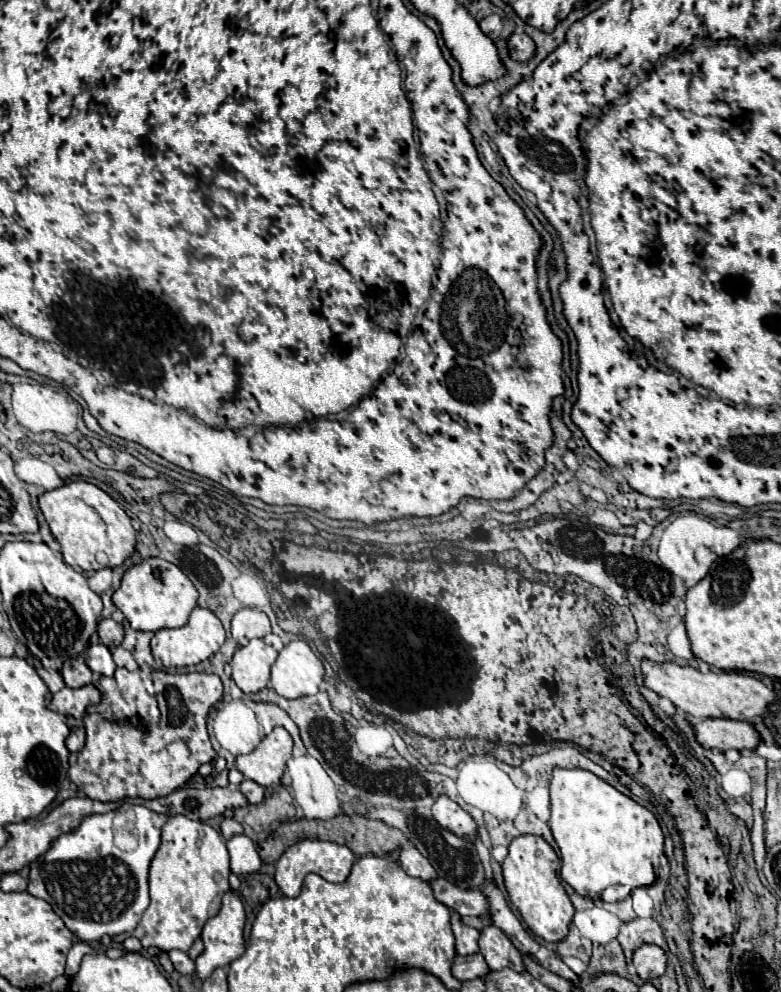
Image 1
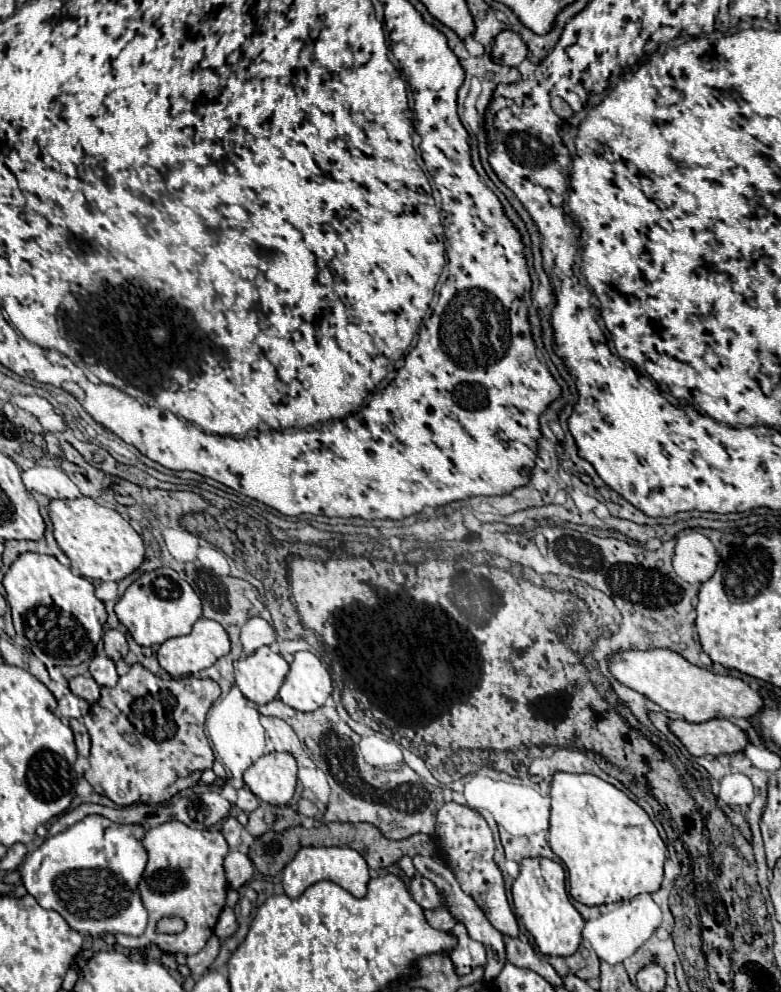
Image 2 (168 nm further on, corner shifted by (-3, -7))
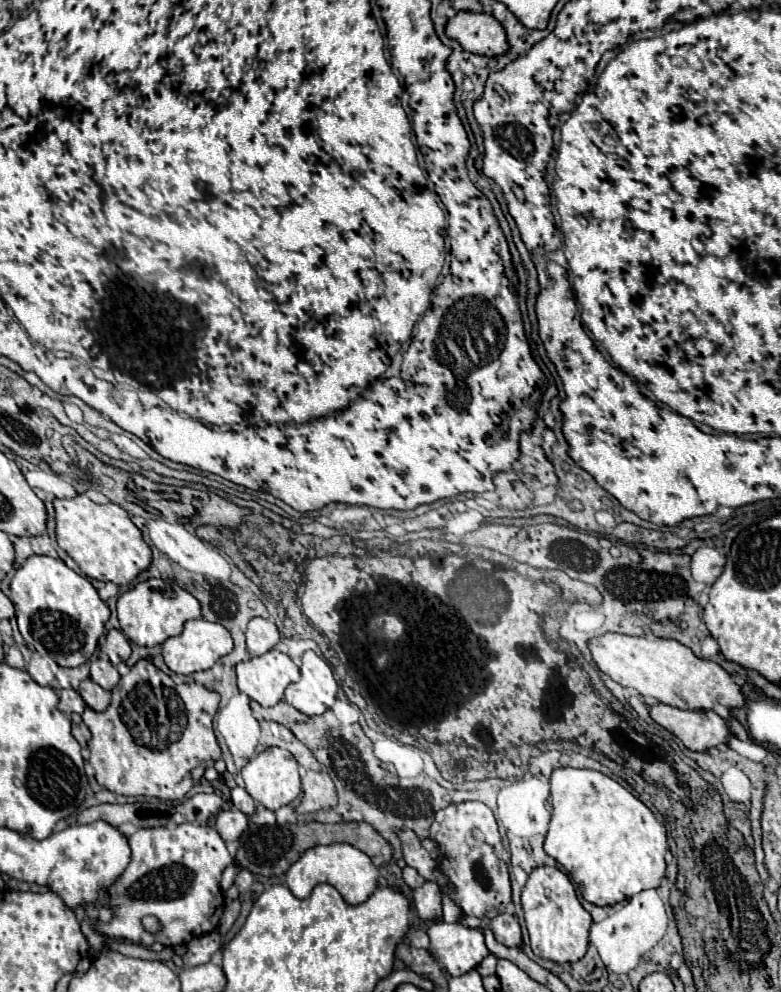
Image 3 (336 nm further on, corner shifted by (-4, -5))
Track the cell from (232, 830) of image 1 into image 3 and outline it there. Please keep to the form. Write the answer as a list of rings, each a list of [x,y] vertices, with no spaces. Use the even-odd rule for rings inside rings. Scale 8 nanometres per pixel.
[[[222,810],[216,814],[214,828],[224,842],[230,842],[242,836],[242,832],[246,830],[246,824],[248,824],[248,818],[240,810]]]

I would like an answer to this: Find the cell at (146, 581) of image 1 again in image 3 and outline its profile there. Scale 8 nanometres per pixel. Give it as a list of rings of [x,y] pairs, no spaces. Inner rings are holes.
[[[158,578],[140,582],[132,590],[124,592],[117,600],[116,609],[122,632],[138,646],[158,646],[166,638],[178,636],[188,620],[202,618],[200,602],[192,594],[170,580]]]

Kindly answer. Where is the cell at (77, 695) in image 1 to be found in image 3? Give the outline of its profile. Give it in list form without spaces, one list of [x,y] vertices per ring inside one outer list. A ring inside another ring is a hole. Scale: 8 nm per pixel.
[[[70,688],[70,690],[60,690],[58,694],[60,694],[60,706],[58,708],[62,712],[66,712],[66,714],[72,714],[72,712],[82,714],[84,712],[86,704],[77,691]]]

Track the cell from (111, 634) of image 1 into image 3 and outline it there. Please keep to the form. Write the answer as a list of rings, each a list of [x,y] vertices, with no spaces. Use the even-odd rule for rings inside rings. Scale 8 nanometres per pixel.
[[[110,630],[108,632],[104,650],[106,650],[106,654],[108,654],[108,658],[114,666],[130,658],[130,642],[120,630]]]

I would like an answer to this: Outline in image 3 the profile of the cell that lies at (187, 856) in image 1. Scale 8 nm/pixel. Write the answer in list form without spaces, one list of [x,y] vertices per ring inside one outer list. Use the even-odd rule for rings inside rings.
[[[202,824],[140,828],[128,838],[128,846],[132,850],[130,864],[108,888],[112,920],[92,920],[92,930],[108,938],[132,940],[146,948],[154,942],[164,946],[188,944],[192,938],[216,930],[224,912],[220,878],[224,868],[232,864],[232,856],[214,828]],[[148,914],[162,922],[162,934],[152,936],[142,928],[140,920]]]

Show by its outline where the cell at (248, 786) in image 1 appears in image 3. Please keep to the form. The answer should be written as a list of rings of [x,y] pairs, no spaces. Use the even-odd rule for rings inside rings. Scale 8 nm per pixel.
[[[238,786],[232,790],[232,804],[234,804],[234,808],[238,808],[244,814],[252,814],[256,810],[252,796],[244,788],[238,788]]]

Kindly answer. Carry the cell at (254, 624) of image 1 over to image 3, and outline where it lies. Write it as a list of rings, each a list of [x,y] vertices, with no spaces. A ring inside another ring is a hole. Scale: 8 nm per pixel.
[[[252,618],[246,630],[246,646],[250,656],[262,656],[272,650],[280,640],[280,632],[274,622],[266,618]]]

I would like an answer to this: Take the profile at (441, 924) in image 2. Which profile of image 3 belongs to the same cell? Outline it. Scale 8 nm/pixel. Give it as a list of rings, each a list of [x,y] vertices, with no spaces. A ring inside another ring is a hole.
[[[424,882],[420,888],[414,890],[414,898],[412,898],[418,916],[422,920],[440,920],[442,918],[442,892],[438,888],[438,884],[432,882]]]

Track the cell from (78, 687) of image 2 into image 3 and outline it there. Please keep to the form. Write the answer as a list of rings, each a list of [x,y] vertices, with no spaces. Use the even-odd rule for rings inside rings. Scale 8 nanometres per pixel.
[[[90,678],[80,684],[80,696],[84,698],[86,706],[90,706],[96,712],[104,712],[108,708],[108,704],[110,704],[110,698],[112,698],[112,694],[108,690],[100,688]]]

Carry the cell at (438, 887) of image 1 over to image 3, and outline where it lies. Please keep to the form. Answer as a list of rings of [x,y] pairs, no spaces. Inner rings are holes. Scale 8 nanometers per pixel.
[[[408,866],[402,870],[402,878],[410,888],[418,888],[418,886],[424,884],[424,878],[414,868],[408,868]]]

